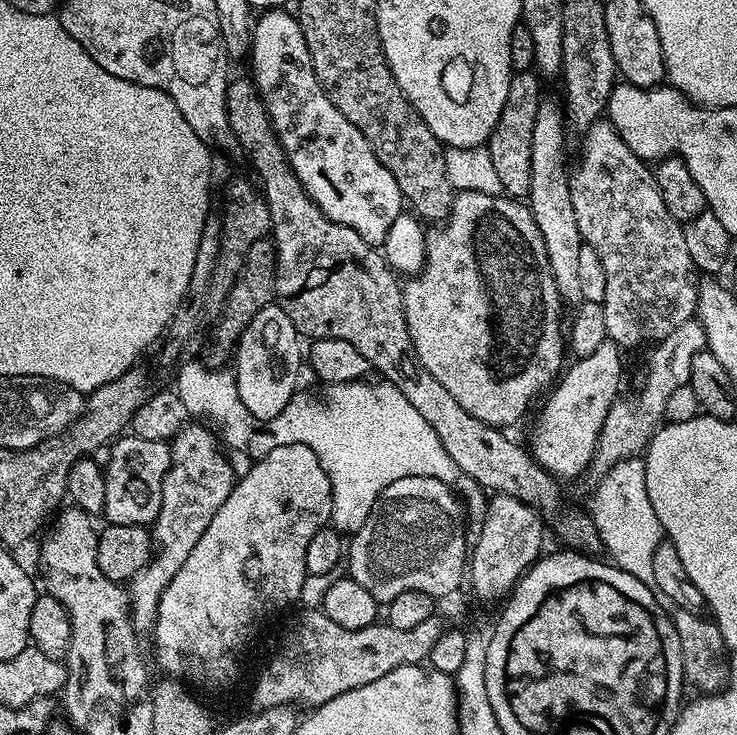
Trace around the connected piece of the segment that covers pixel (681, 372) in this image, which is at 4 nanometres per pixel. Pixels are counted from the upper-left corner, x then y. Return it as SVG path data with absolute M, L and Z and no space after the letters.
M693 318L682 322L678 330L666 334L666 338L651 349L652 357L648 360L648 369L644 372L644 385L641 386L640 393L636 397L625 395L623 398L617 398L606 414L606 422L602 424L592 455L590 472L591 475L594 474L593 477L605 476L618 462L628 460L632 456L640 456L647 449L648 441L664 420L666 398L670 398L670 394L674 394L678 386L688 384L690 362L694 354L705 351L705 348L704 331L700 321Z

